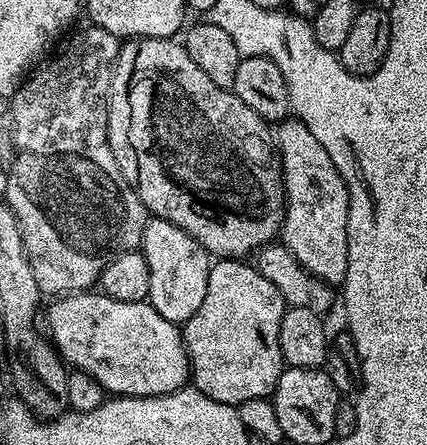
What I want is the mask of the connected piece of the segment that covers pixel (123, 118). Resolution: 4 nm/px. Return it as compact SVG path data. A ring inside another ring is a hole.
M137 37L127 39L120 44L119 58L113 62L111 70L111 95L107 99L107 141L116 159L124 170L129 171L133 178L135 194L141 199L141 203L147 208L151 217L160 217L185 231L197 243L211 254L215 259L243 259L270 245L280 236L283 228L283 175L277 160L277 150L273 140L272 130L268 122L263 120L253 107L245 107L241 99L237 99L234 91L225 87L217 87L193 59L189 59L189 51L178 40L170 37Z

